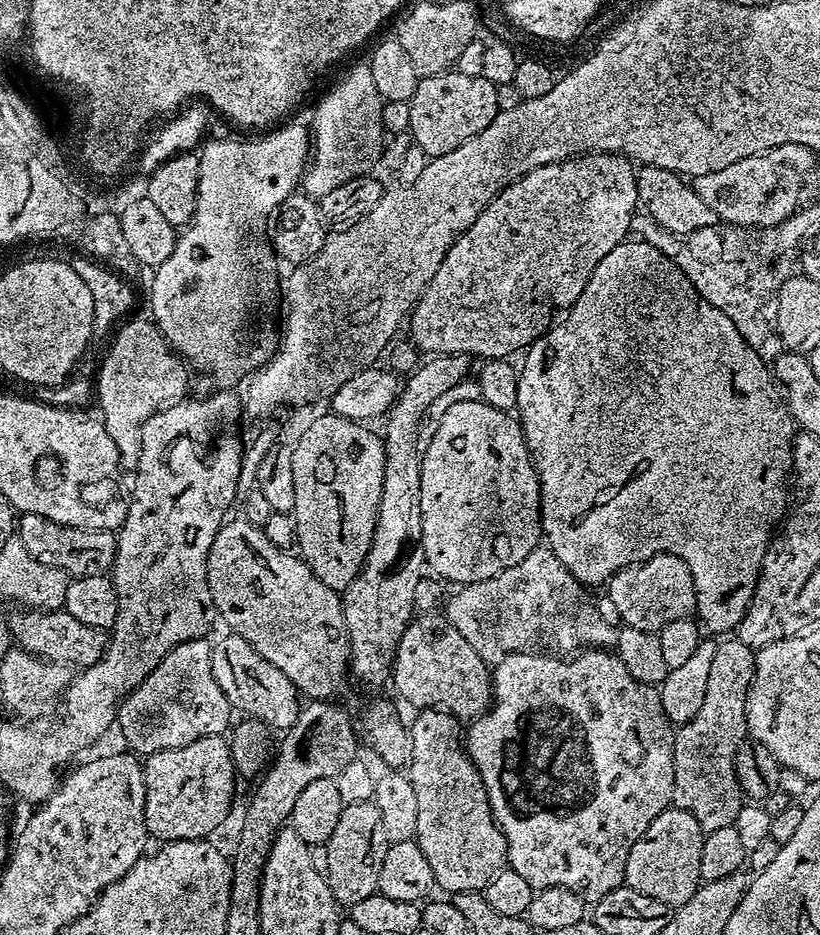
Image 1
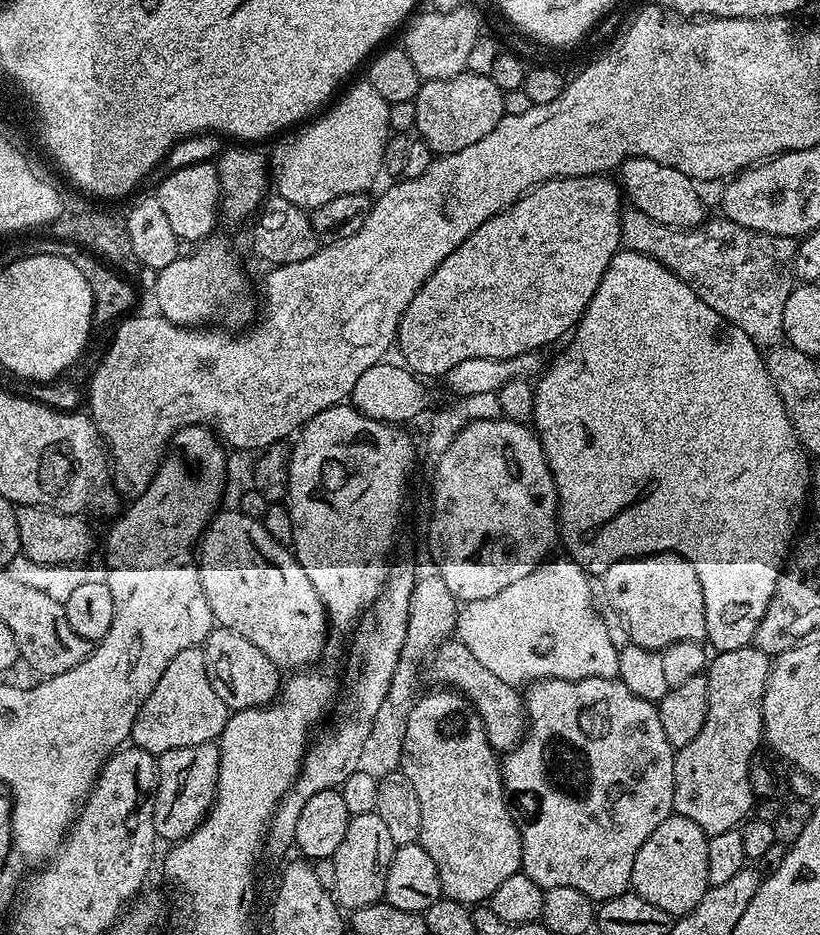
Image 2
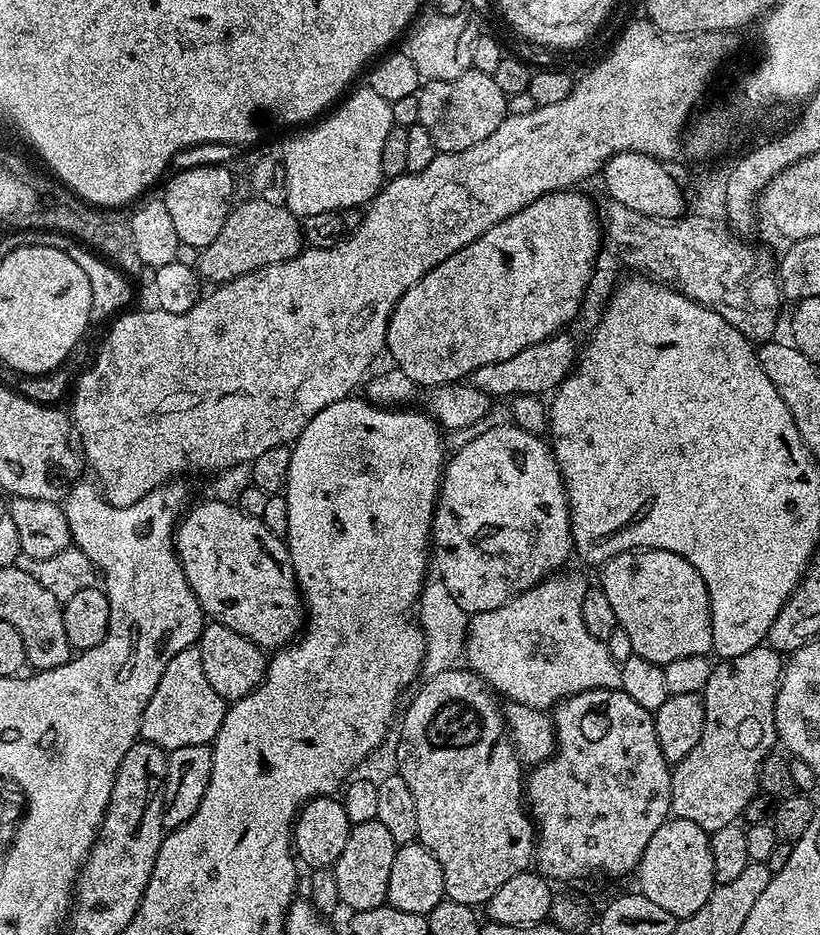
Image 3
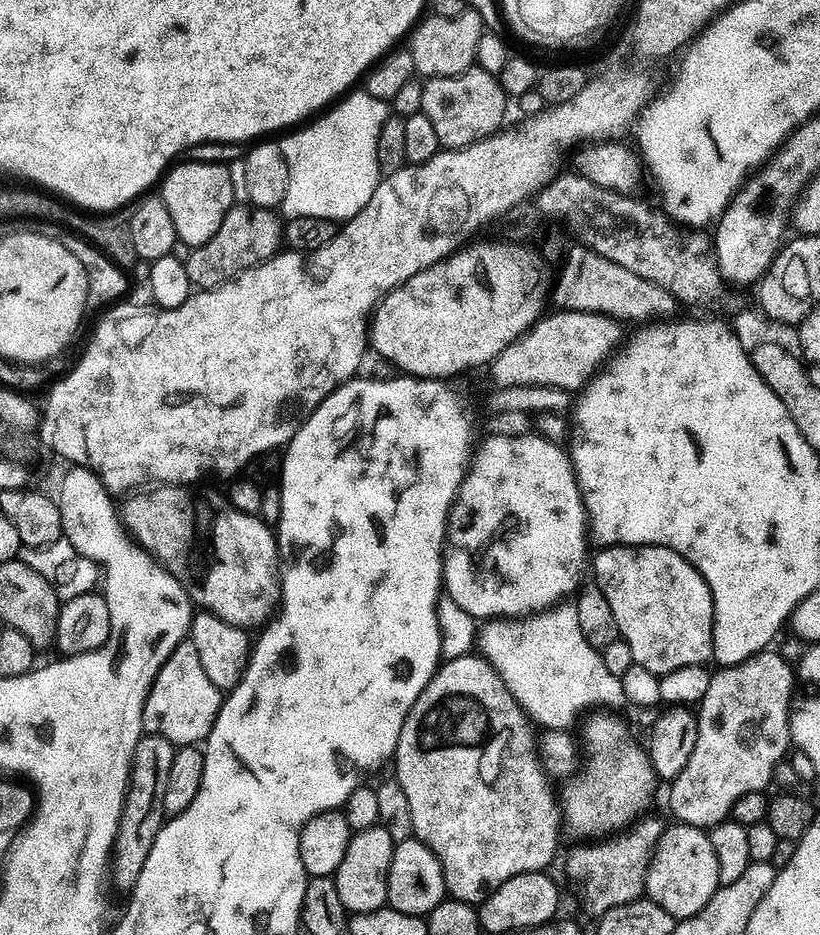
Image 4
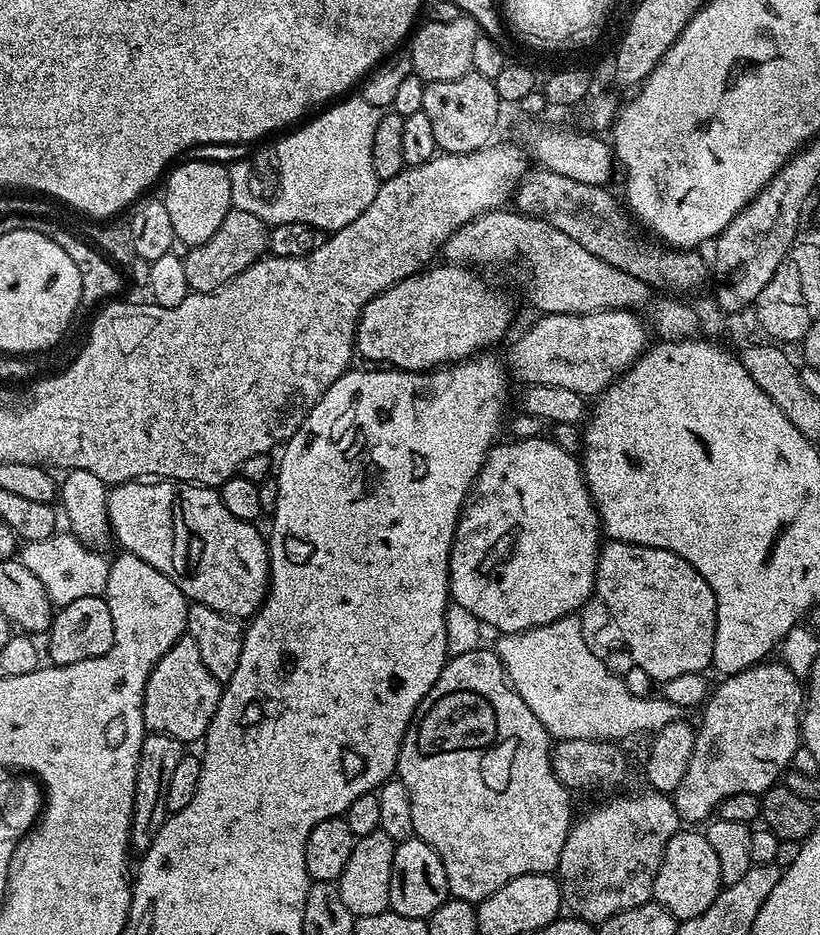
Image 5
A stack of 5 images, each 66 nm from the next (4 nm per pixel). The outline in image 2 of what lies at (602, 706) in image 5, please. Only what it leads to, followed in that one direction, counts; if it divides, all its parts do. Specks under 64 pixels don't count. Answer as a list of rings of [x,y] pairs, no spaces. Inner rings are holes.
[[[549,558],[539,564],[526,578],[510,582],[506,590],[500,590],[491,598],[467,601],[459,609],[455,635],[502,682],[513,686],[531,685],[537,680],[581,680],[582,678],[618,677],[621,653],[616,650],[606,634],[602,618],[596,612],[589,573],[570,558]]]

